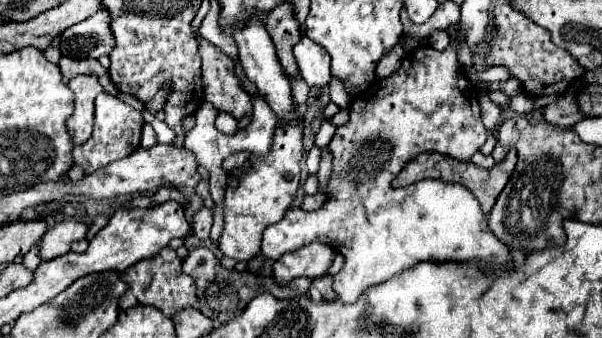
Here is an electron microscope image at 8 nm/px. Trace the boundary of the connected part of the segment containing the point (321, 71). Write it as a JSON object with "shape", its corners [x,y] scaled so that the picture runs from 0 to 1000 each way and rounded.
{"shape":[[[500,109],[500,121],[490,133],[487,163],[493,175],[500,228],[510,251],[527,251],[540,257],[550,240],[550,210],[547,210],[547,157],[513,109]]]}

